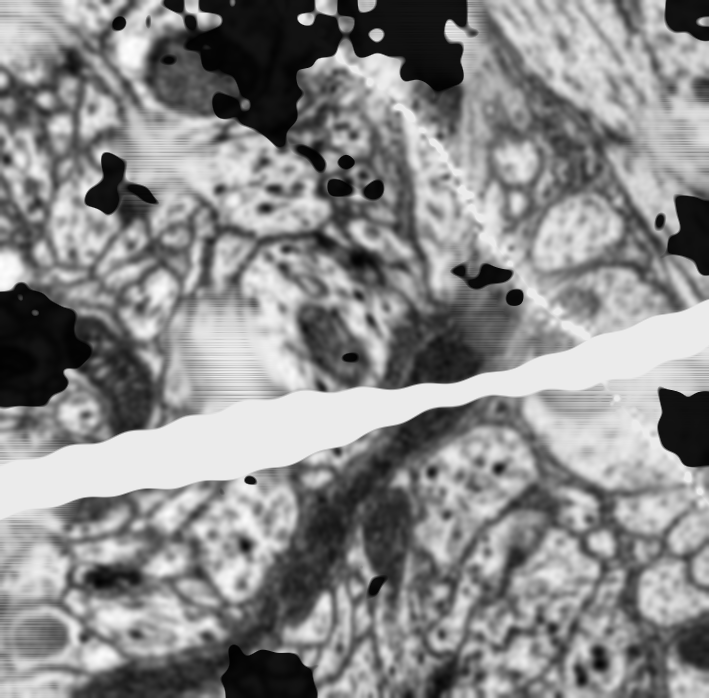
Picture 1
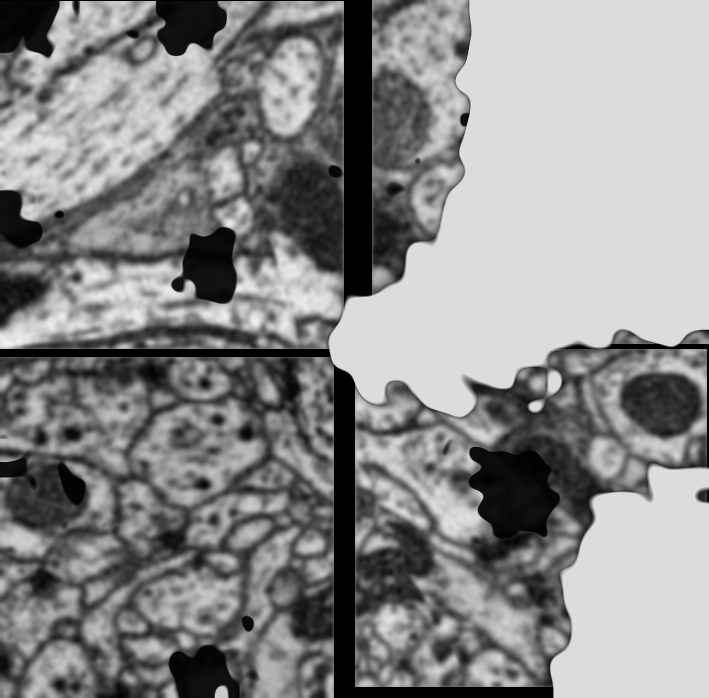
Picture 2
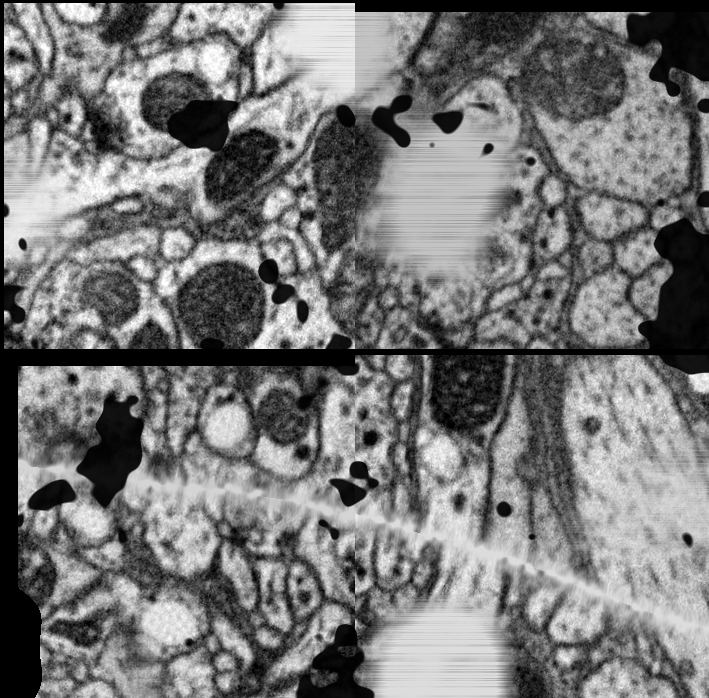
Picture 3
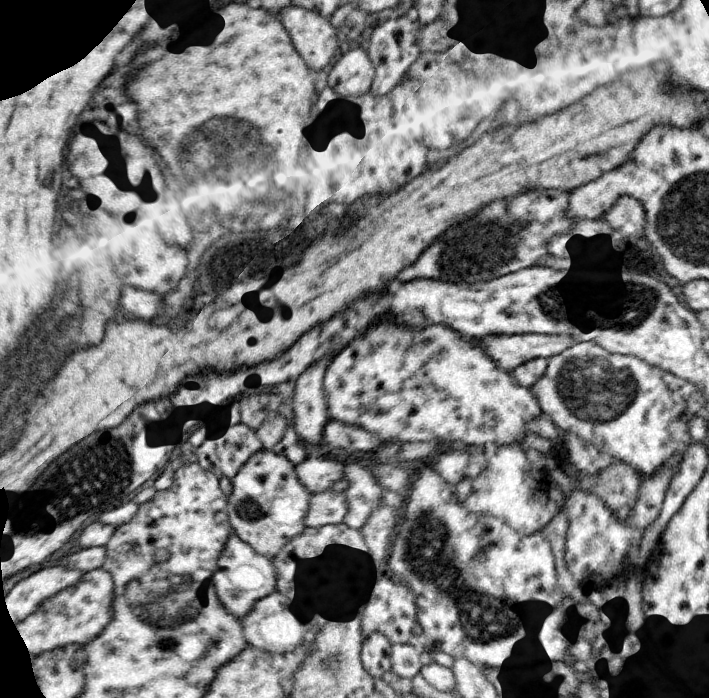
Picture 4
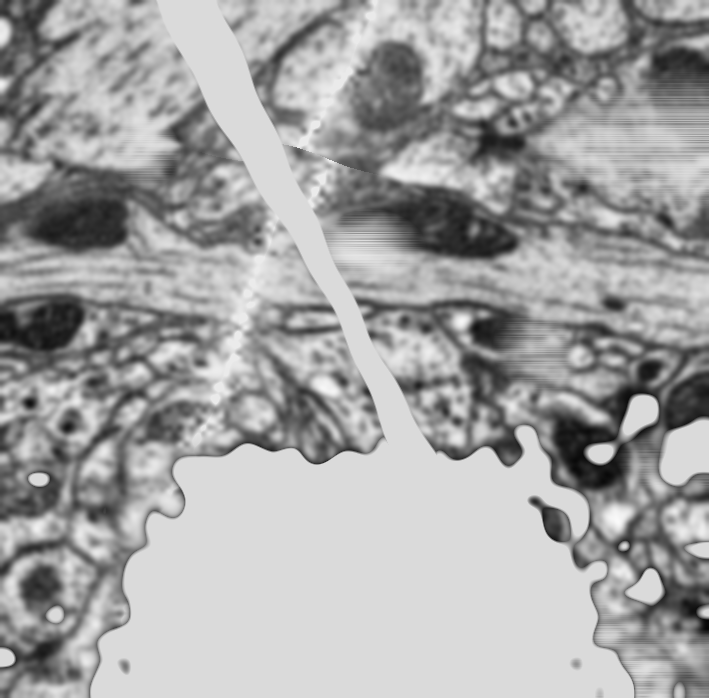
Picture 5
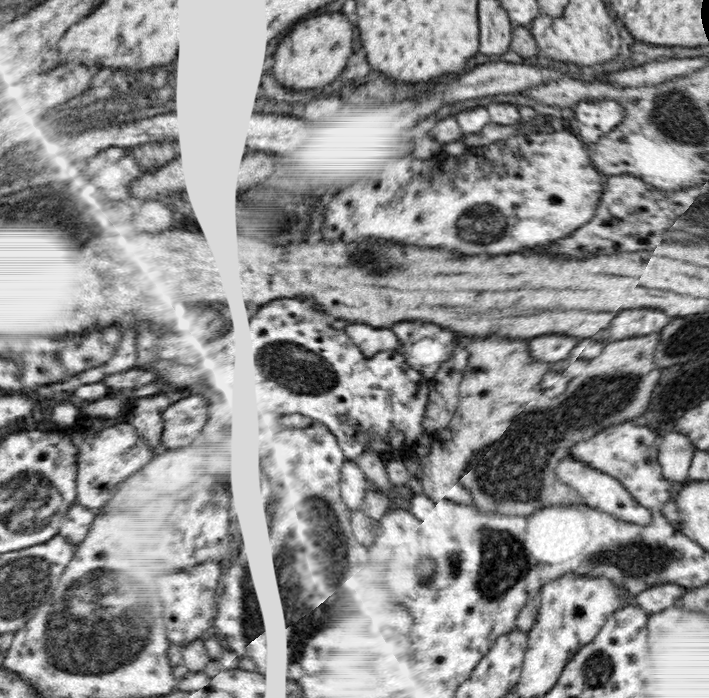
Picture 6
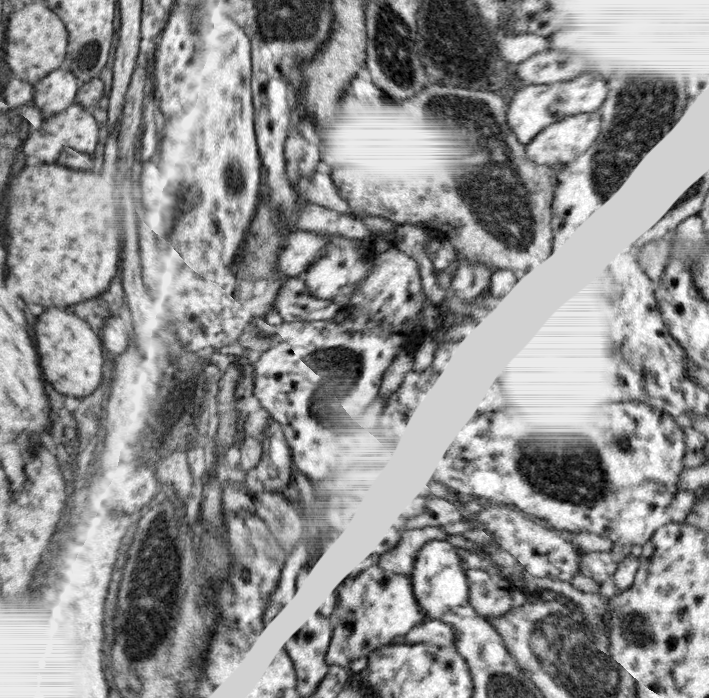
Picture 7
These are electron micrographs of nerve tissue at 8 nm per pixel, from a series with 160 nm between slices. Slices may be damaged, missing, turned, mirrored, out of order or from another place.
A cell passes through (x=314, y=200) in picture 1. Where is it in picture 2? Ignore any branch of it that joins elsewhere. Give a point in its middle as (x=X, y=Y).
(x=189, y=474)

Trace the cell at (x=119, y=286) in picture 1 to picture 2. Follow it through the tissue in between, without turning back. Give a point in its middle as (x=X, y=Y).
(x=270, y=557)

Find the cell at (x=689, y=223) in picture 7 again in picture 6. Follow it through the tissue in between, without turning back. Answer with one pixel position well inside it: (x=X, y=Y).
(x=499, y=671)

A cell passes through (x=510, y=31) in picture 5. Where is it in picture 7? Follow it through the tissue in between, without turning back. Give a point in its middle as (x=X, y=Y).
(x=72, y=126)

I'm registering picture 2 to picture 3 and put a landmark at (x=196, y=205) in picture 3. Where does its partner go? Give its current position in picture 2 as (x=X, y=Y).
(x=565, y=448)

